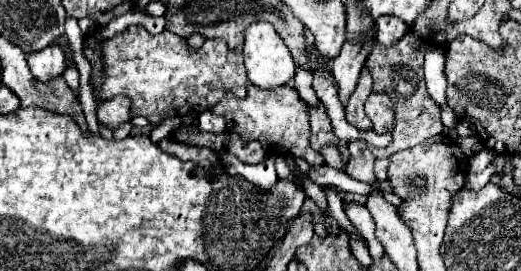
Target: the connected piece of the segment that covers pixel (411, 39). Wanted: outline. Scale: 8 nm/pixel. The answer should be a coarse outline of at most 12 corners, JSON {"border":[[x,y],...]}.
{"border":[[413,32],[375,44],[373,92],[395,102],[393,142],[375,158],[443,132],[423,76],[431,48]]}

